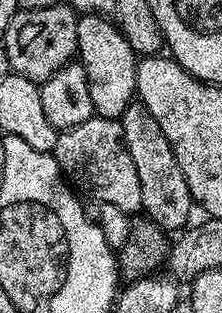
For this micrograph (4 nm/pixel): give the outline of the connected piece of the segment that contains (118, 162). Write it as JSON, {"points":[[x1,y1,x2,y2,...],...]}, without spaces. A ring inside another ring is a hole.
{"points":[[94,115,81,122,81,126,62,129,53,155,64,177,70,178,76,189,84,188,92,201,113,202,113,206,128,214,140,211,137,170,133,167,133,158,129,158,119,120]]}

